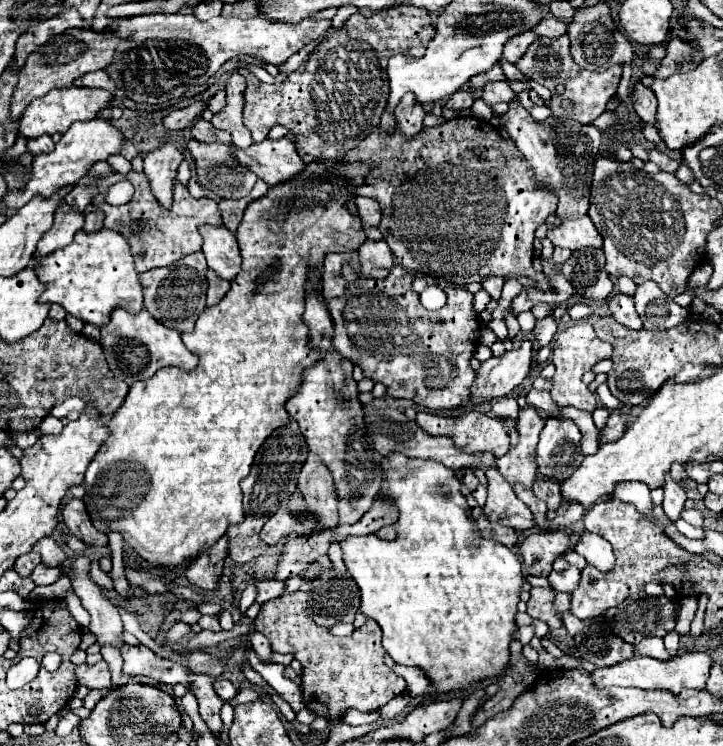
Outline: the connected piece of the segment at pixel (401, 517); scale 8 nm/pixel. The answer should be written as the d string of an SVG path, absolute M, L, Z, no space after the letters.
M404 454L384 458L380 502L396 504L396 540L382 540L376 534L346 536L340 546L344 564L360 588L360 610L382 628L382 646L396 664L420 666L426 670L436 692L464 690L472 682L498 676L510 660L508 644L516 630L514 616L522 592L522 564L518 556L500 542L484 540L468 514L466 498L460 492L454 470L438 462L422 462Z

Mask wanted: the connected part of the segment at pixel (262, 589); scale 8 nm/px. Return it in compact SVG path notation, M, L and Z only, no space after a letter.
M262 580L262 582L258 582L256 584L256 588L258 588L258 598L256 598L256 602L258 604L264 604L264 602L268 602L270 598L278 598L282 592L284 592L284 582L278 582L278 580Z

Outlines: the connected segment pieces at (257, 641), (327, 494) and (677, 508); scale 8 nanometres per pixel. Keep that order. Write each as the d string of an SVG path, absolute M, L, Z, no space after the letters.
M254 632L254 634L252 634L252 638L250 638L250 642L252 642L252 648L254 648L254 652L258 654L258 658L260 658L262 662L268 662L268 660L272 658L270 642L268 642L268 638L266 638L266 636L262 636L260 632Z
M310 454L306 458L298 478L298 490L304 494L304 504L318 520L318 532L338 526L338 496L334 482L330 470L318 456Z
M666 474L666 482L664 482L664 502L662 502L662 508L666 512L666 516L674 522L682 508L684 508L684 502L686 502L686 490L680 482L676 482L670 474Z

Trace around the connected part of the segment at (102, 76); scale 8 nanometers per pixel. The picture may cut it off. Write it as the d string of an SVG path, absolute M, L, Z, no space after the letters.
M98 70L98 72L90 72L86 76L80 76L74 84L76 86L88 86L88 88L106 88L112 94L116 92L116 84L114 84L114 80L110 80L106 70Z

